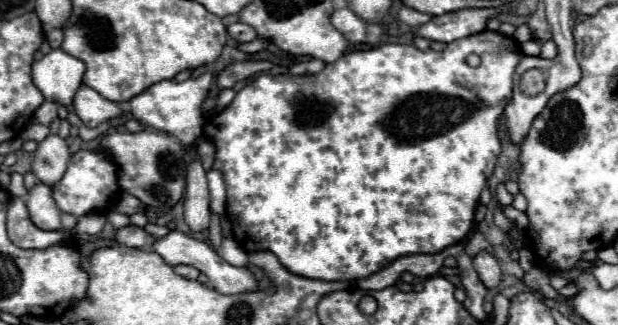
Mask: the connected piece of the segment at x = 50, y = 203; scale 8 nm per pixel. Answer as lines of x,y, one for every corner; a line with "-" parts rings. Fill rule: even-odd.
35,185
27,193
27,209
31,221
43,231
59,231
61,229
61,211
57,209
51,189
47,185

